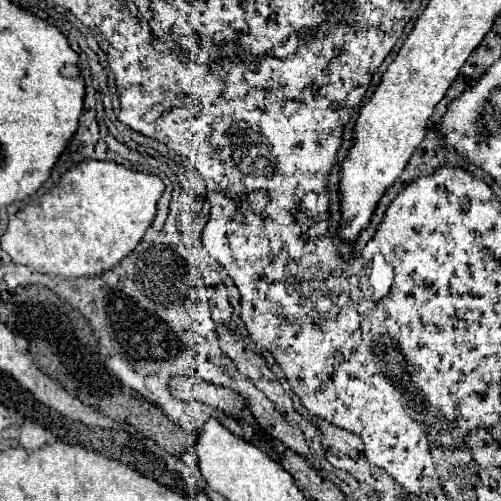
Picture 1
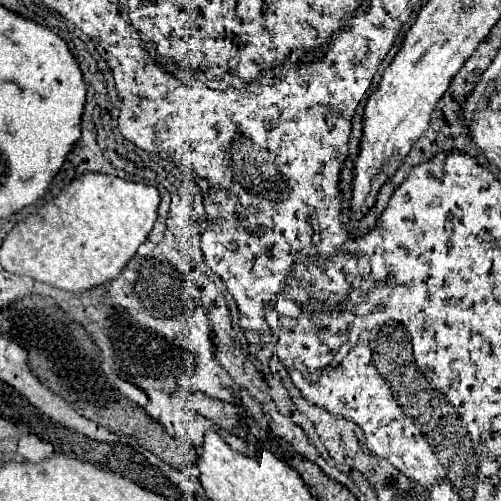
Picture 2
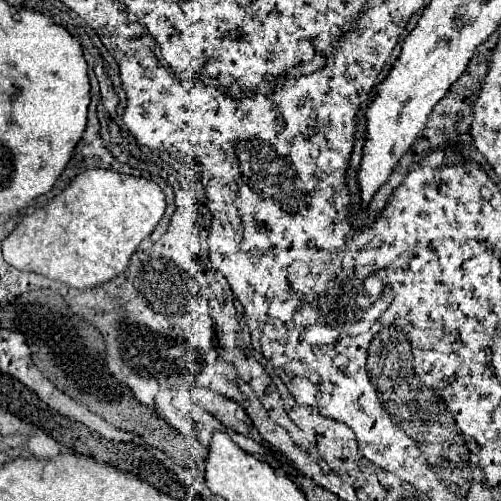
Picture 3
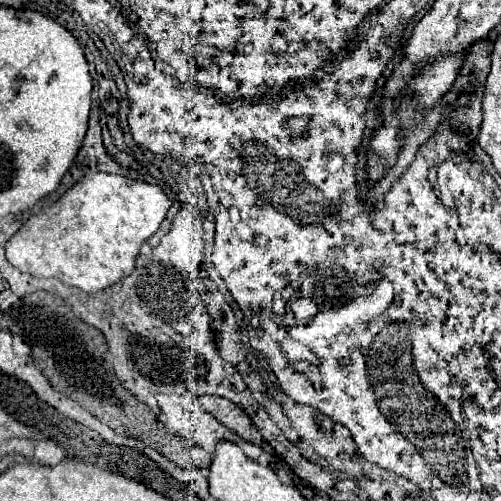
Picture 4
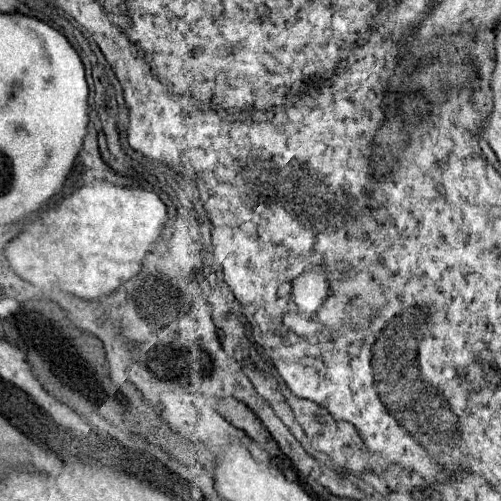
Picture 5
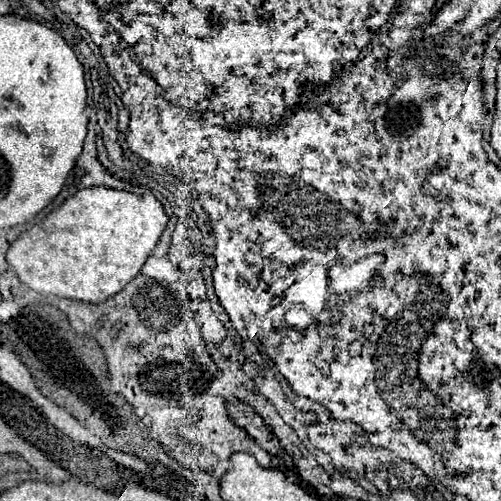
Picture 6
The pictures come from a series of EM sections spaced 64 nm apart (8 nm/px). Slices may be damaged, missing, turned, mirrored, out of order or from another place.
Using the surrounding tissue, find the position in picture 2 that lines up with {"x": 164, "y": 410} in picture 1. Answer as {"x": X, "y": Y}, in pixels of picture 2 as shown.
{"x": 161, "y": 418}

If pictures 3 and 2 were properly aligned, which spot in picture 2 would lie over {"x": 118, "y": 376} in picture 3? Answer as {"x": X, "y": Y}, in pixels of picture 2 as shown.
{"x": 115, "y": 384}

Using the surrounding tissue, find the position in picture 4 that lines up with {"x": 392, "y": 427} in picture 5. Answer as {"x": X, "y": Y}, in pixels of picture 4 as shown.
{"x": 388, "y": 432}

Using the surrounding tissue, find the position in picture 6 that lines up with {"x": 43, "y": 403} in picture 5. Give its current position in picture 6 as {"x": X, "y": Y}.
{"x": 41, "y": 405}

